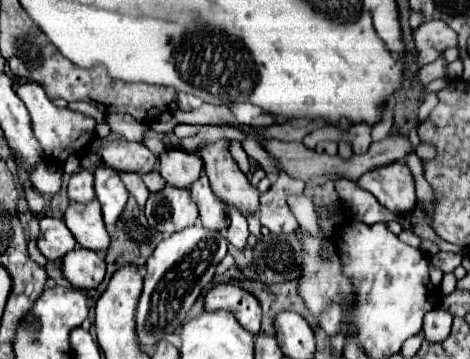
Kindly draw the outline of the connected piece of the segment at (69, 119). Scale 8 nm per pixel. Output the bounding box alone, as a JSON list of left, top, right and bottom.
[16,81,96,161]

